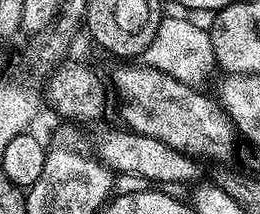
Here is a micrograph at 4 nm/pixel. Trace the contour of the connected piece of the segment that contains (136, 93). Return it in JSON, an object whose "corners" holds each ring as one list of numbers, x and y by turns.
{"corners":[[120,65,116,71,116,87,125,99,123,126,170,145,172,149,198,161,212,159,226,163,234,153,238,132,232,119,217,98,208,97,203,90,170,77,154,68,137,65]]}

